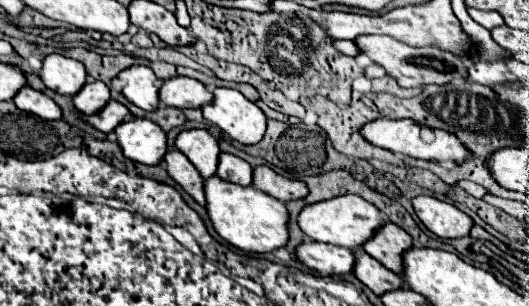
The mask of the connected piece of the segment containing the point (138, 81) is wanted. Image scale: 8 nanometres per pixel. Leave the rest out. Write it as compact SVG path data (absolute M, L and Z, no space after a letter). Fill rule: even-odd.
M131 66L119 74L123 82L123 94L129 102L143 110L155 110L159 104L159 86L155 86L157 76L149 66Z

